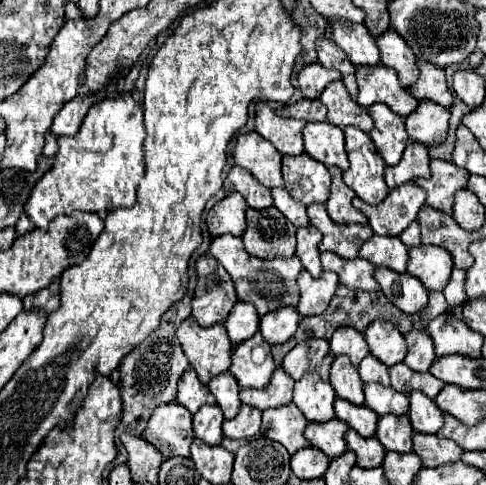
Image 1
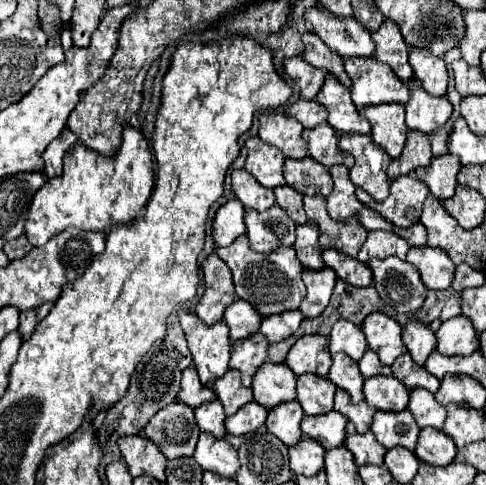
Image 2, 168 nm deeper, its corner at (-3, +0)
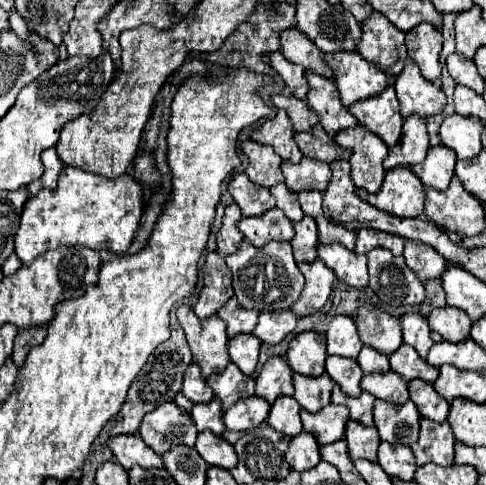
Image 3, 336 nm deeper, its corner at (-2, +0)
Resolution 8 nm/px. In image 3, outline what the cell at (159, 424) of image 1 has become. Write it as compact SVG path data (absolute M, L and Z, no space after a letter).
M167 402L145 414L139 436L157 454L163 454L177 444L193 446L197 440L197 428L189 412L181 410L175 402Z

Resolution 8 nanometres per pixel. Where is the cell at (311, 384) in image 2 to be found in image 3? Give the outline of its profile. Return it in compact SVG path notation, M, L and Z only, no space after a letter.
M325 372L319 378L307 378L303 374L293 374L295 386L295 400L309 412L317 412L331 402L331 390L335 382Z

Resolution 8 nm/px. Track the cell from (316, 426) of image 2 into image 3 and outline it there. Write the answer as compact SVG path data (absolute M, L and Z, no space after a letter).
M329 404L315 414L301 410L301 420L305 432L313 434L319 444L329 444L345 438L345 424L349 420L349 414L345 406Z

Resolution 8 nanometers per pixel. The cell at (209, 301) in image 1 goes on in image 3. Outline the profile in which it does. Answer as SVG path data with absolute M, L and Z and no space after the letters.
M217 252L207 254L203 266L203 290L195 304L197 318L209 318L233 296L231 288L231 270L225 264L225 258Z

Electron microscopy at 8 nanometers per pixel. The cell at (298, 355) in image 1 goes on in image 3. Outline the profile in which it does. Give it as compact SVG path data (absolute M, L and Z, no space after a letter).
M301 332L289 342L287 364L293 372L303 376L319 376L325 372L325 334Z

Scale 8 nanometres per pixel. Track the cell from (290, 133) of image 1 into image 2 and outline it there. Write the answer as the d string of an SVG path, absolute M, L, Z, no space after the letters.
M268 112L260 116L258 136L266 142L282 150L286 158L304 158L308 154L308 144L302 138L304 126L290 116L280 112Z

